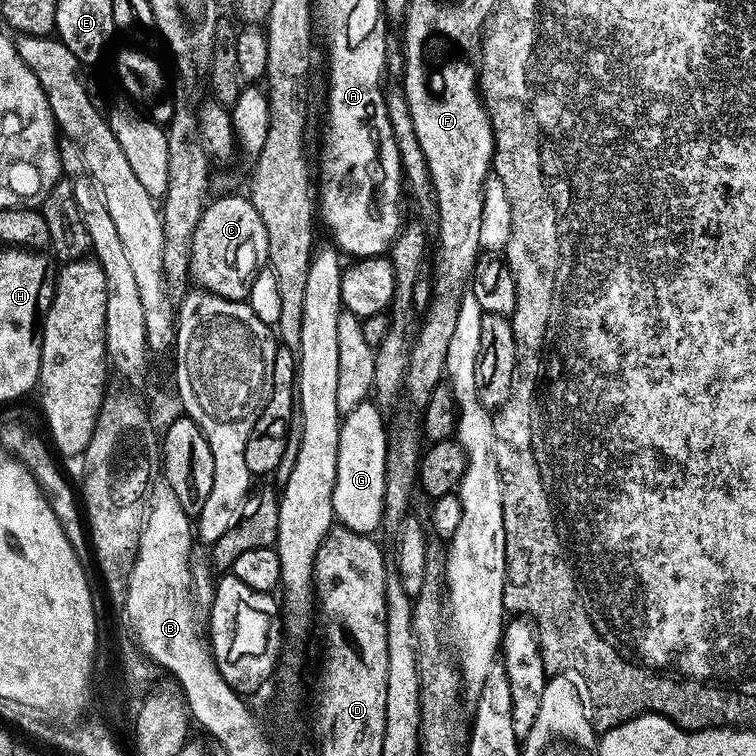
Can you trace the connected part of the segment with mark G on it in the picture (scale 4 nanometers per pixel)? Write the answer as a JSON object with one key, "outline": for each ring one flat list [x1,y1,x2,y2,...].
{"outline":[[365,402,343,417,338,450,338,482,334,490,334,510,343,527,363,536,376,534,384,524,386,498,386,470,390,428,384,425,380,408]]}

